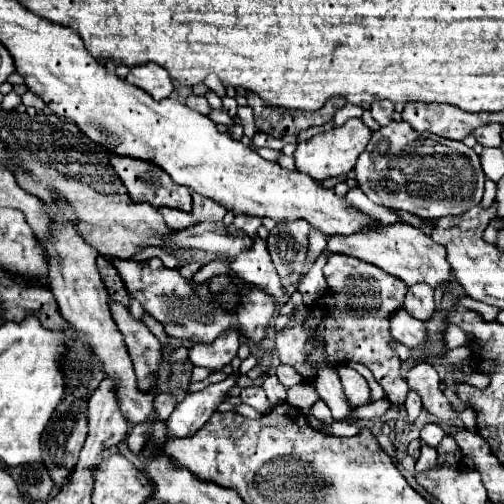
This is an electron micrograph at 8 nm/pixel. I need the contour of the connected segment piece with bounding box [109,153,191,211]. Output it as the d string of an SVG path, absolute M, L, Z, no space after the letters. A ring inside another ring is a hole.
M109 153L109 161L127 187L127 193L137 203L151 203L153 207L175 207L183 211L191 211L191 189L185 189L183 185L177 185L175 181L169 181L169 175L159 165L149 165L149 161L137 161L133 157L113 157Z

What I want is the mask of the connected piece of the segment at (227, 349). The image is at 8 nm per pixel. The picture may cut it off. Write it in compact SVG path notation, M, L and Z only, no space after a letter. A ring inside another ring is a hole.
M229 329L225 335L219 335L213 343L203 343L203 341L191 343L189 361L193 365L219 371L223 365L231 363L237 349L239 349L239 333L237 329Z

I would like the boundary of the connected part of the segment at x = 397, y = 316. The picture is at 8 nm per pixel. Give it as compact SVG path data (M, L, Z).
M397 309L393 317L389 317L389 327L393 339L407 347L419 347L425 343L425 327L421 321L411 317L405 309Z

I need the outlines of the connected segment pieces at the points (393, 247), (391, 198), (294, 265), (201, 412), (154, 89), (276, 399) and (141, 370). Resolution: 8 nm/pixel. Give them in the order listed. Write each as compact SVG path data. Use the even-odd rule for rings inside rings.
M391 223L391 225L375 225L375 229L361 229L361 233L355 235L337 235L327 239L325 253L341 253L355 259L361 259L365 263L377 265L385 273L391 273L405 281L405 285L415 283L427 283L431 287L437 287L439 283L449 283L451 279L451 267L445 259L445 247L435 243L429 235L425 235L419 227L413 227L409 223Z
M391 123L373 133L367 149L359 155L353 169L361 191L377 205L409 211L423 219L437 219L443 215L459 215L481 203L485 173L479 165L479 155L463 141L451 141L433 133L417 133L409 123Z
M279 221L267 237L267 249L285 289L299 283L307 253L307 221Z
M227 375L223 381L215 385L189 393L167 419L169 433L173 433L175 437L191 437L193 433L197 433L215 413L215 407L221 403L229 387L235 385L235 381L235 375Z
M145 63L145 65L137 65L131 67L129 75L125 77L125 81L129 81L131 85L147 91L153 99L167 99L171 97L171 93L175 91L173 79L169 77L169 73L157 65L157 63Z
M267 377L267 381L263 383L263 389L265 389L265 393L267 393L267 397L273 405L285 401L285 391L287 389L277 381L277 377Z
M111 299L109 307L113 313L113 321L115 321L117 329L123 333L127 349L133 357L133 365L135 365L137 379L141 381L139 383L141 389L143 391L153 389L151 373L159 369L161 359L163 359L163 349L161 349L159 339L145 327L143 321L135 319L131 315L131 311L127 307L123 307L121 303L115 303Z

